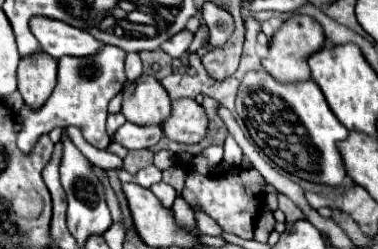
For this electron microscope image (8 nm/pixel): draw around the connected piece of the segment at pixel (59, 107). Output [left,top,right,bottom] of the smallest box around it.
[18,45,126,153]

